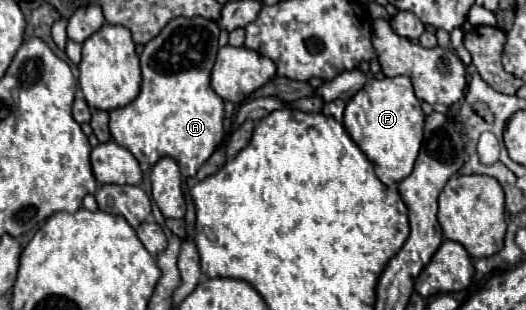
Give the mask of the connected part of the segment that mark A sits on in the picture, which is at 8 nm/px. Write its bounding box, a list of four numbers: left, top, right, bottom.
[110,16,224,181]

